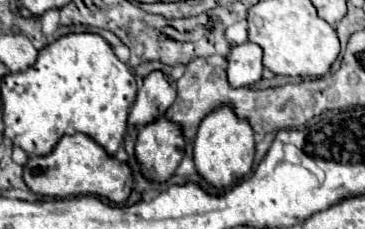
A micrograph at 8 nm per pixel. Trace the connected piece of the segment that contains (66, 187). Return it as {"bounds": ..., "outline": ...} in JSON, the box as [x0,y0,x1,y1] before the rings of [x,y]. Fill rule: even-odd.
{"bounds":[23,133,133,203],"outline":[[[83,133],[61,137],[49,155],[29,157],[23,171],[23,179],[37,195],[51,197],[97,195],[107,197],[113,203],[123,203],[133,189],[133,173],[129,163],[117,161],[101,145],[97,145],[91,137]]]}

